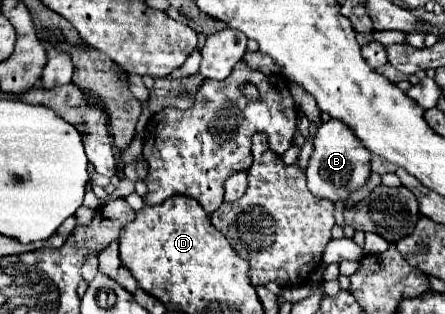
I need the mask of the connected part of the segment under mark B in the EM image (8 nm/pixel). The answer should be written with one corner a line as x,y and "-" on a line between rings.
331,119
323,123
313,141
313,153
307,165
307,187
313,195
325,197
331,201
345,201
355,189
363,187
371,175
369,169
371,153
357,141
357,135
349,131
343,121

